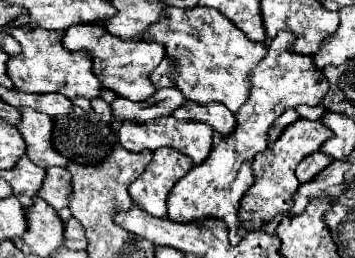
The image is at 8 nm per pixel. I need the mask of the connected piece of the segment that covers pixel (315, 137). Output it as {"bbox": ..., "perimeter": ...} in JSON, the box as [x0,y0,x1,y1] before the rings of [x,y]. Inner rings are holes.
{"bbox":[241,119,333,229],"perimeter":[[[299,119],[293,125],[289,125],[289,129],[285,129],[285,133],[281,133],[281,137],[275,143],[271,143],[265,151],[257,153],[257,157],[253,161],[255,183],[241,199],[241,219],[249,221],[253,225],[253,229],[259,229],[263,223],[271,221],[277,213],[289,211],[293,205],[291,195],[295,193],[295,189],[299,185],[299,181],[295,177],[295,167],[303,161],[303,157],[317,151],[331,135],[333,133],[321,121]]]}

